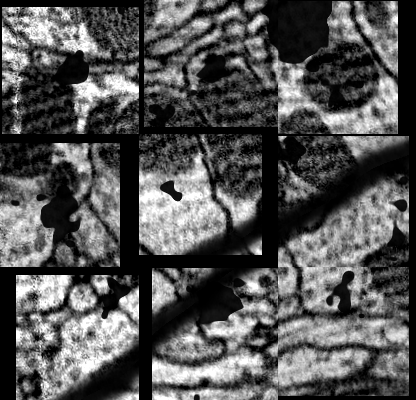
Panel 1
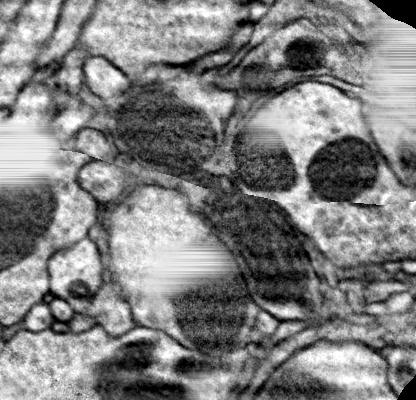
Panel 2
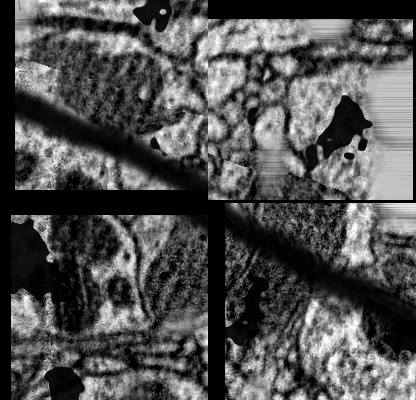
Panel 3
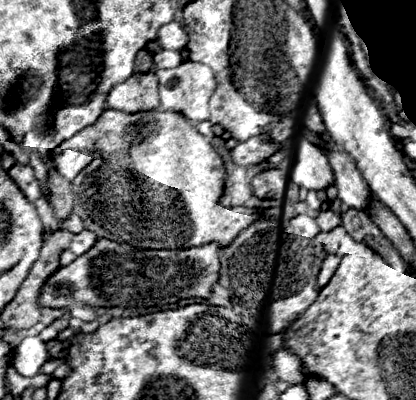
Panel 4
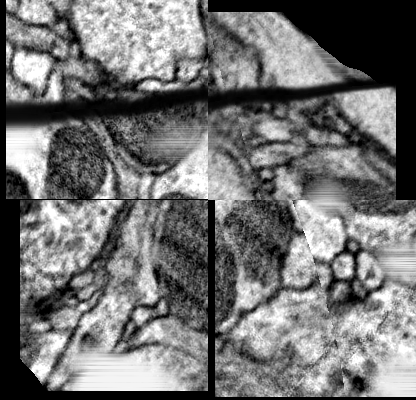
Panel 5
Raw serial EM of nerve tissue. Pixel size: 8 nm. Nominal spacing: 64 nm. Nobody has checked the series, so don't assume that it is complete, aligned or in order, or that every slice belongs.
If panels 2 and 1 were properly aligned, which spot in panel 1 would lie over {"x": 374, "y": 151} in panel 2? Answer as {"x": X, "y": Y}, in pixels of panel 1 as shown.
{"x": 372, "y": 58}

